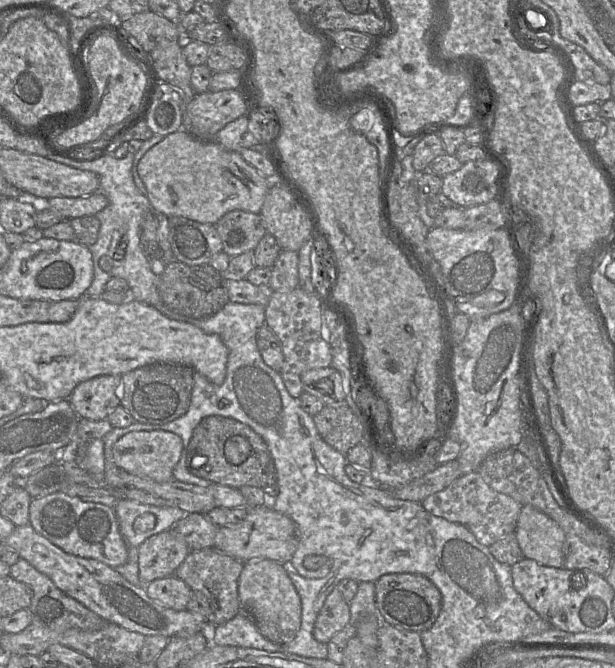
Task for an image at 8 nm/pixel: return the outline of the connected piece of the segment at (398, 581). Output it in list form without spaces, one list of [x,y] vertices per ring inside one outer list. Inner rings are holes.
[[[385,574],[375,582],[375,605],[382,623],[407,631],[422,633],[430,629],[440,613],[441,599],[439,589],[421,574]]]

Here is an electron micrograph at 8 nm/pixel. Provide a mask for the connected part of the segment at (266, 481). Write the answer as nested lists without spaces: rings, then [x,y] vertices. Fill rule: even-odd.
[[[211,415],[194,428],[186,457],[187,470],[212,484],[239,489],[251,486],[264,489],[277,484],[273,457],[264,441],[249,425],[231,417]]]

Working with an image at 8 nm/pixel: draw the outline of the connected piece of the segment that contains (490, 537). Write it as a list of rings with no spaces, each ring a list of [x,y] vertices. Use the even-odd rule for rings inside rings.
[[[477,471],[462,475],[446,489],[428,496],[421,503],[432,515],[468,528],[477,541],[487,547],[515,532],[522,508],[513,498],[490,488]]]

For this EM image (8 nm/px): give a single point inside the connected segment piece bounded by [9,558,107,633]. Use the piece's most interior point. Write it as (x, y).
(50, 608)

